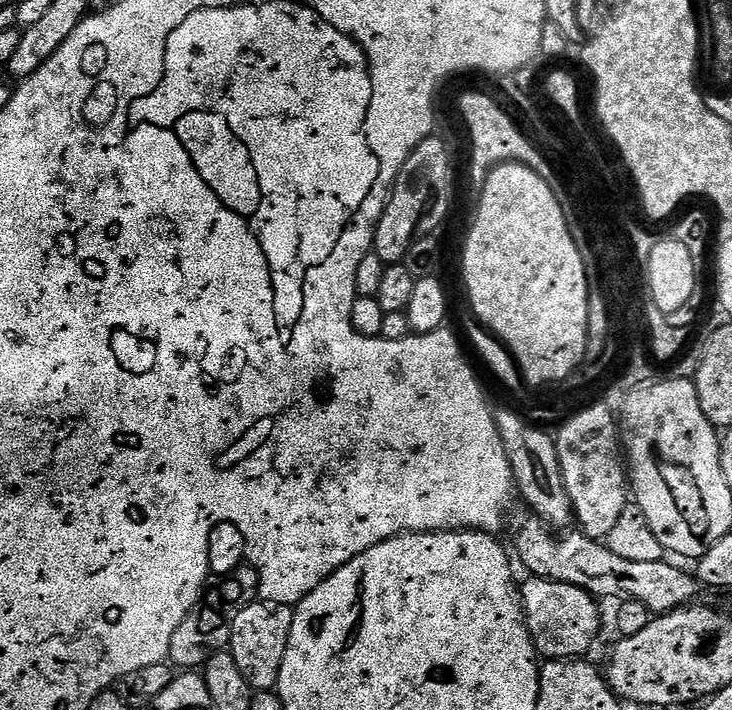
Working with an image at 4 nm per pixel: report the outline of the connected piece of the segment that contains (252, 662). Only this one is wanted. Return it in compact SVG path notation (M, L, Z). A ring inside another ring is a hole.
M261 599L245 604L238 618L234 618L227 651L232 653L234 662L238 662L242 678L246 678L246 682L254 690L275 689L278 674L282 670L282 658L286 658L286 642L290 638L290 626L293 622L293 605Z

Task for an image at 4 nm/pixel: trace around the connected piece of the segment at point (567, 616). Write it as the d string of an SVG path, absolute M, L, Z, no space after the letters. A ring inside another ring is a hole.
M537 576L523 581L520 601L524 603L524 621L530 630L537 653L545 661L575 660L587 657L600 632L600 608L597 597L566 582L543 580Z

